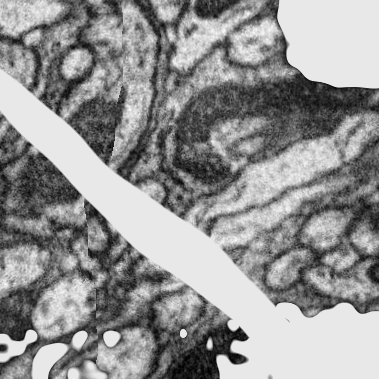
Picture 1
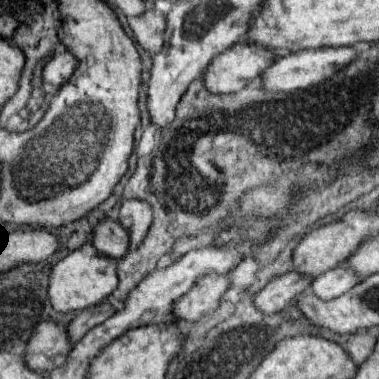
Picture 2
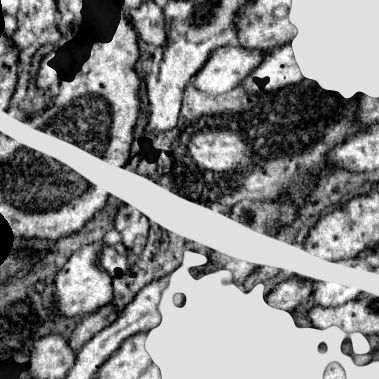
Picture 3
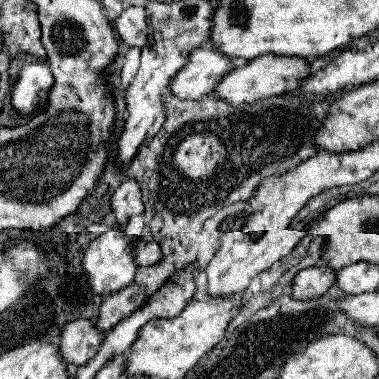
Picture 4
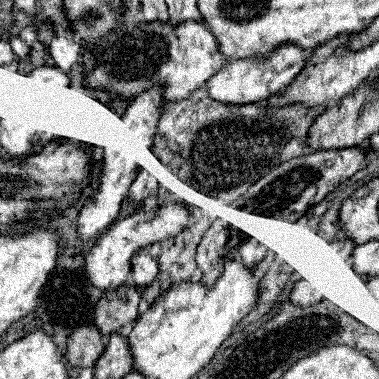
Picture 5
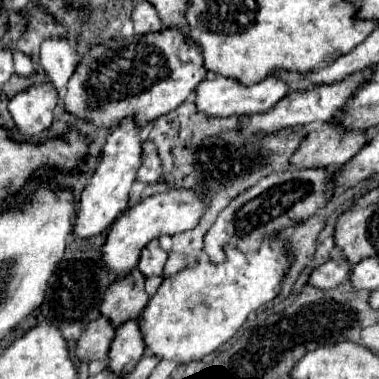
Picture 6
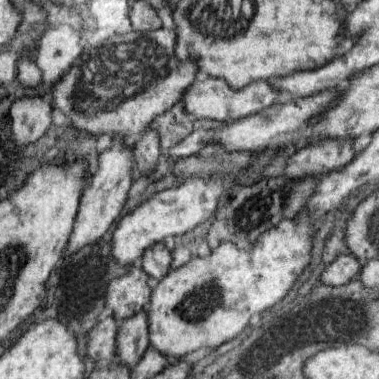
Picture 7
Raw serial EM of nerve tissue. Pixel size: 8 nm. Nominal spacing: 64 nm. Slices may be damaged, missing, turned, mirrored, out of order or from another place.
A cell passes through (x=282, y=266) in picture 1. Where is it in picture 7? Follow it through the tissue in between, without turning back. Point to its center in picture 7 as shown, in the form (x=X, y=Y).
(x=346, y=269)

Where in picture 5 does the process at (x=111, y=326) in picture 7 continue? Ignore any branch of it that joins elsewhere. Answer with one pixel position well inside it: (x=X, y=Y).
(x=83, y=348)

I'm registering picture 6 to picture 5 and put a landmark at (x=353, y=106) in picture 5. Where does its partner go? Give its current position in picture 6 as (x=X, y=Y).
(x=344, y=122)

